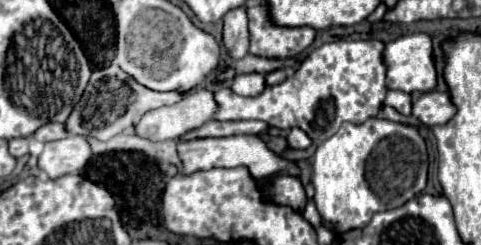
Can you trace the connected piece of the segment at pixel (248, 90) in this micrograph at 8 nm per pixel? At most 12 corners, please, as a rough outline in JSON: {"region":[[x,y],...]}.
{"region":[[261,73],[235,75],[231,89],[237,95],[259,95],[265,89]]}

